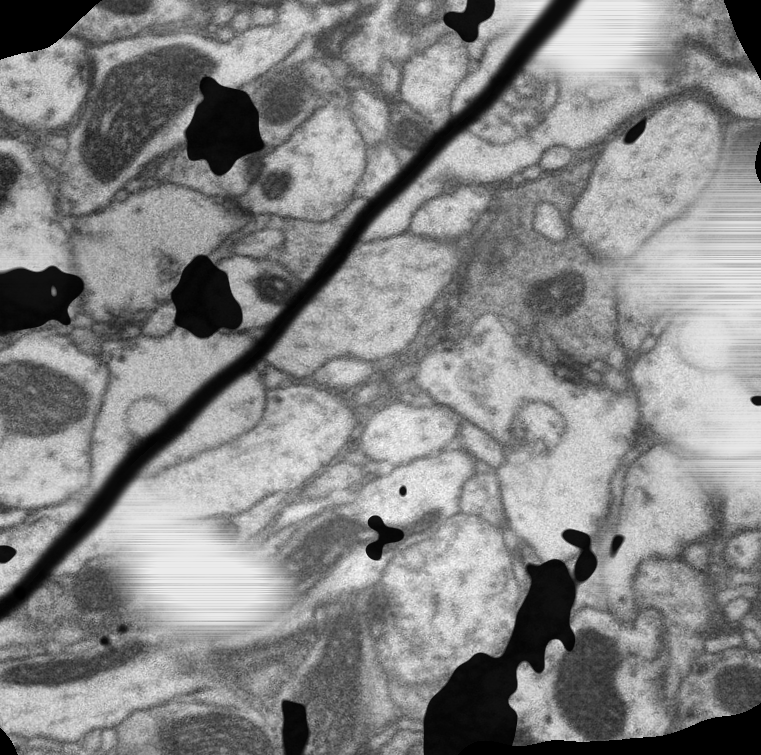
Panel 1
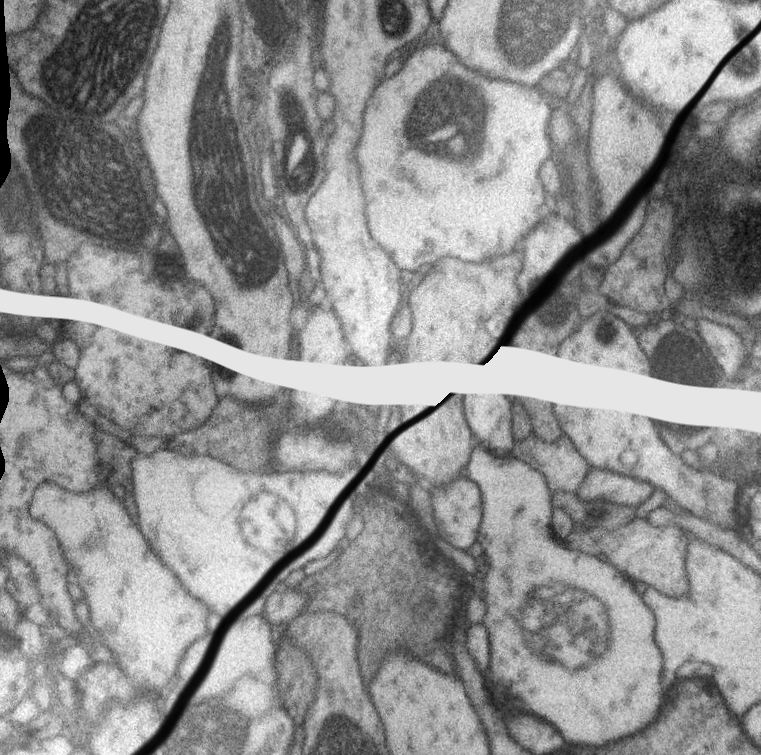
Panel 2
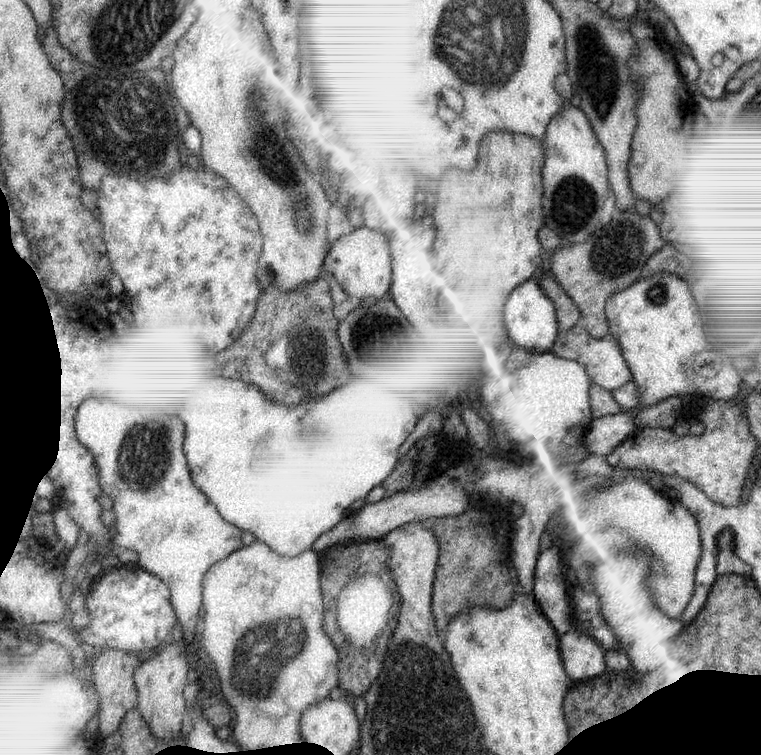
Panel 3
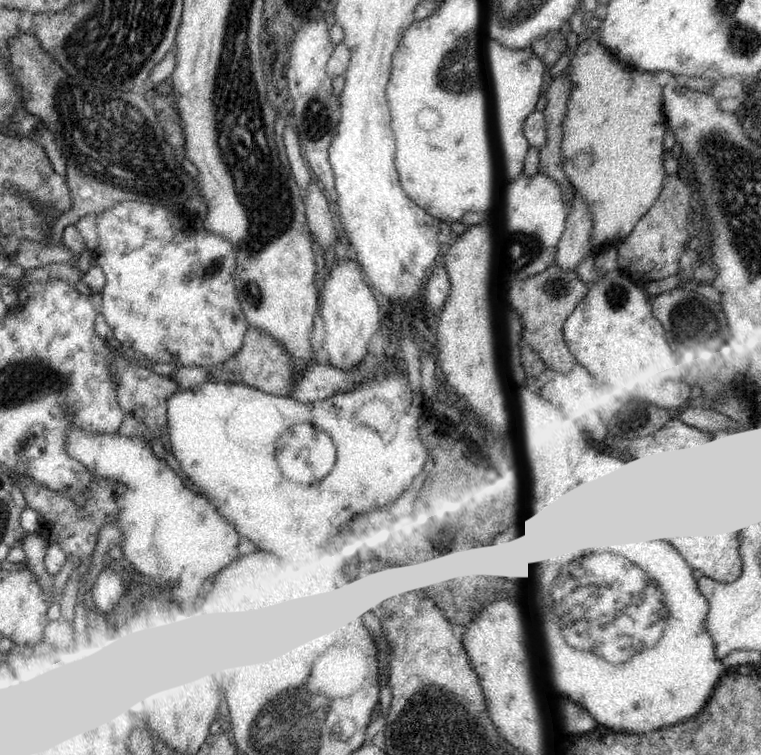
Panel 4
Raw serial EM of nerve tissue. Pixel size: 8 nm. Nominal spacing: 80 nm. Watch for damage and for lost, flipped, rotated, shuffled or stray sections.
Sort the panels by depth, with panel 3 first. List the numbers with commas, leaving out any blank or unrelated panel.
3, 2, 4, 1

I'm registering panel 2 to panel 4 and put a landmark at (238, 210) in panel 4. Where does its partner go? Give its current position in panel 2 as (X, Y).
(218, 267)

